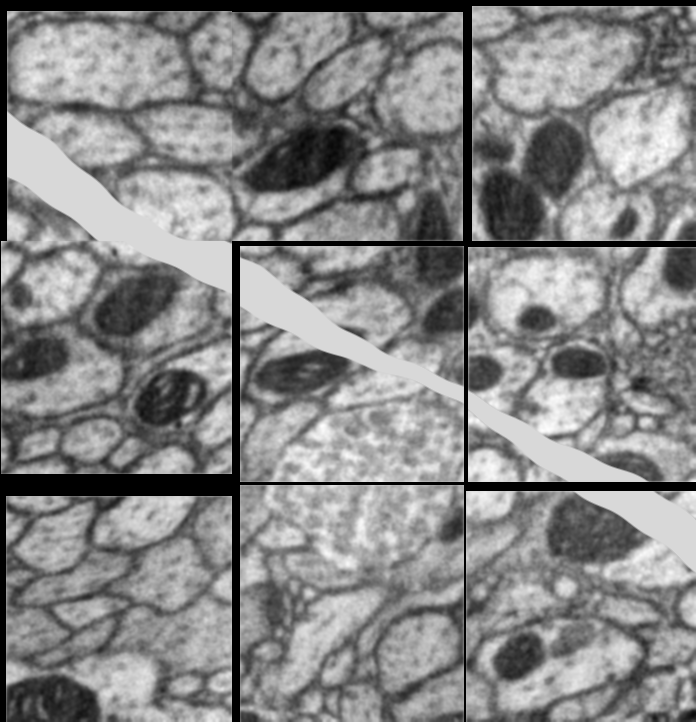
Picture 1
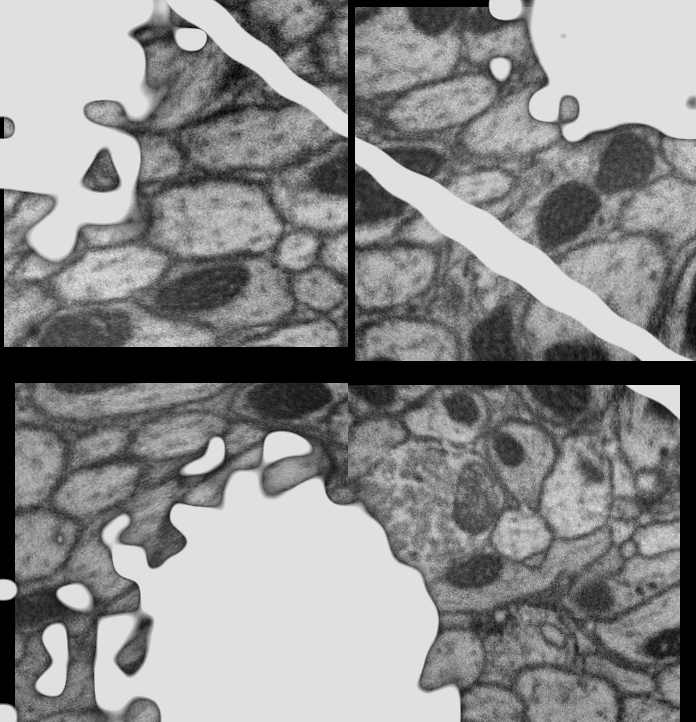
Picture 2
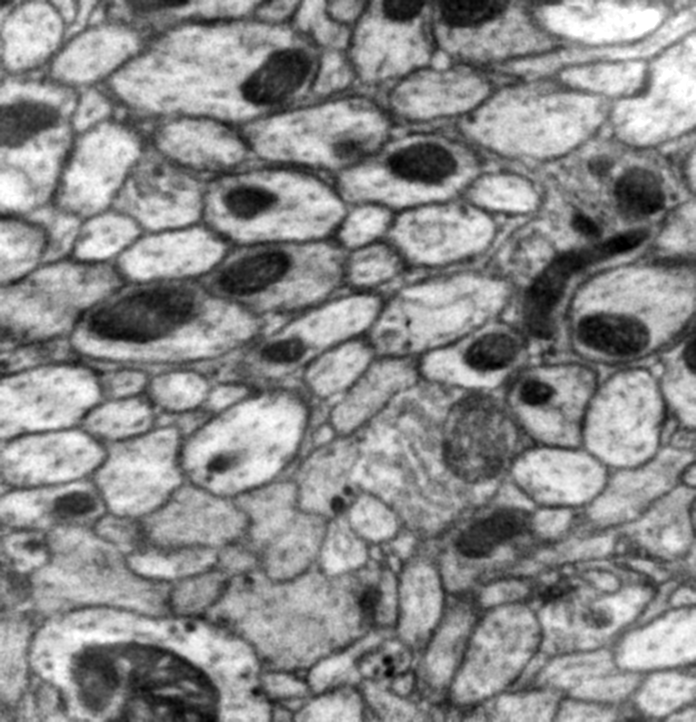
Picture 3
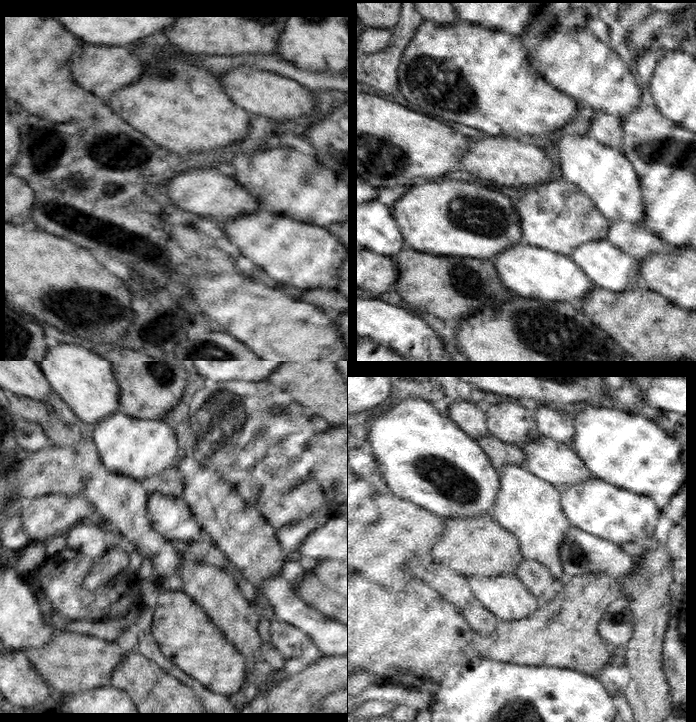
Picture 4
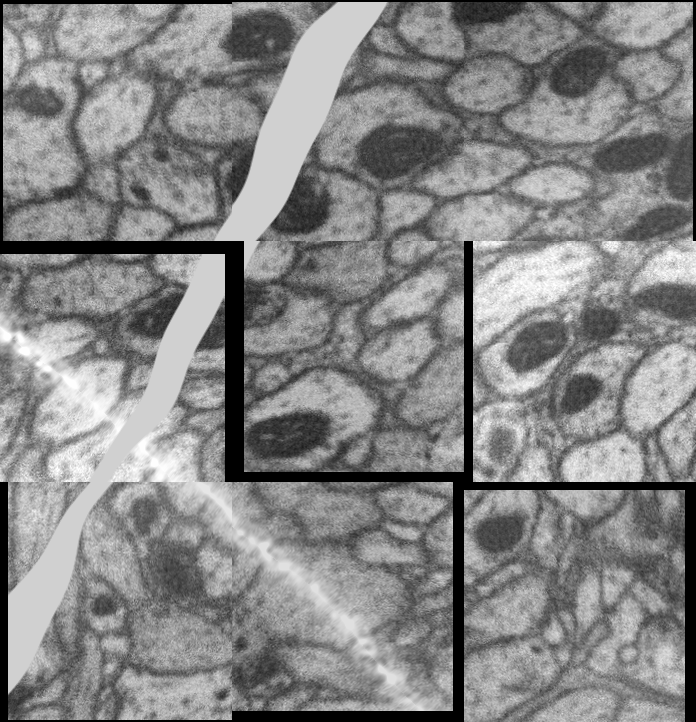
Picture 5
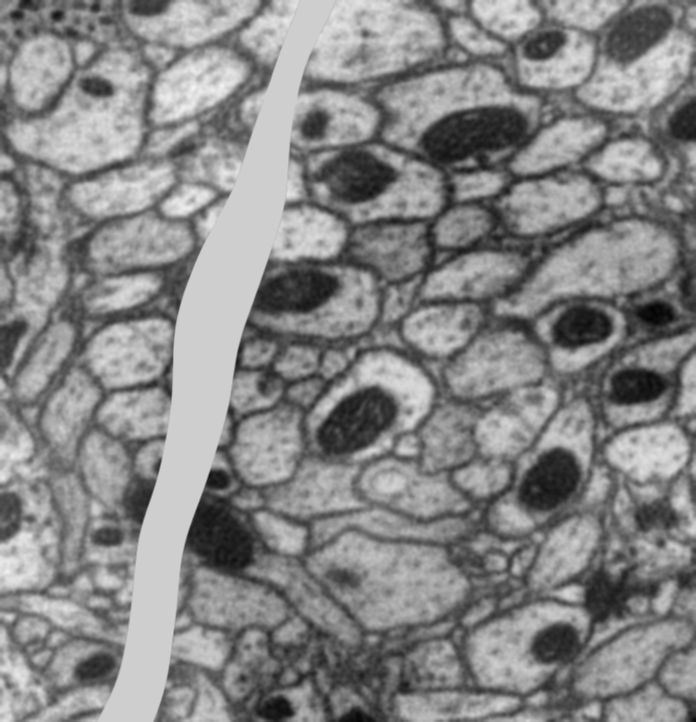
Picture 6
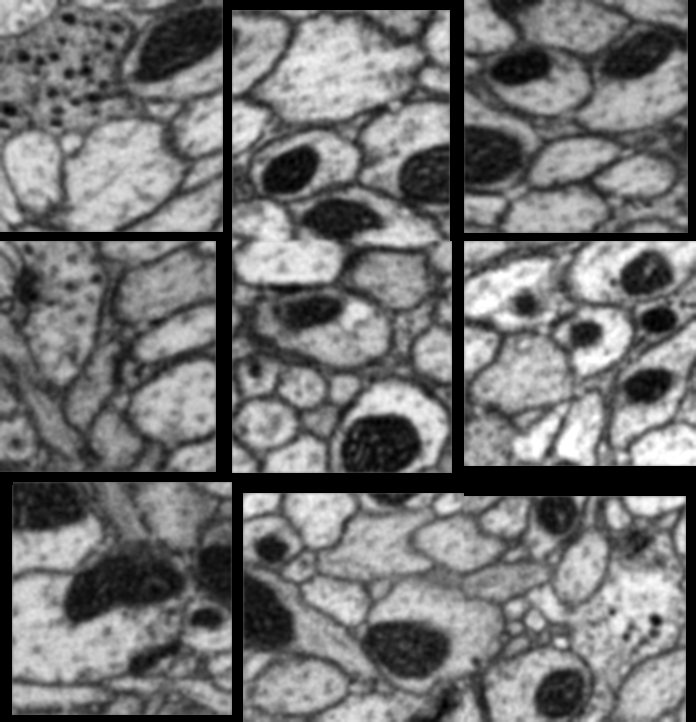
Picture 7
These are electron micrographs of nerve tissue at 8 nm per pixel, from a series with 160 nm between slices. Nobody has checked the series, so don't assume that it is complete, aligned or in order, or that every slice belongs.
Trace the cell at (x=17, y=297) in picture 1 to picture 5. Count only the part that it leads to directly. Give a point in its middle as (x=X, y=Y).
(x=263, y=256)

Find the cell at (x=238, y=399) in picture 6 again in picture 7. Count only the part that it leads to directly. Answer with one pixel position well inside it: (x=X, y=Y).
(x=262, y=425)

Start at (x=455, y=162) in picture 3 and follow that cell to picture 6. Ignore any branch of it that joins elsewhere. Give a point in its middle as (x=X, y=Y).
(x=563, y=144)

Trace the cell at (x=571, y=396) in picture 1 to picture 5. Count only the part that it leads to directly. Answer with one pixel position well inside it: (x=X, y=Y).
(x=670, y=375)

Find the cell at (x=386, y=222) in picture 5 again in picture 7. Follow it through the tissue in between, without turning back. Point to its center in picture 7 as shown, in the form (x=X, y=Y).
(x=474, y=209)

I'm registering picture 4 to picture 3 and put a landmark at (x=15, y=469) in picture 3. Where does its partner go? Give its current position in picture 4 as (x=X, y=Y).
(x=661, y=538)

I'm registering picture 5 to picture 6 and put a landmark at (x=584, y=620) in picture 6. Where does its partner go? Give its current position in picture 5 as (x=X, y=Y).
(x=551, y=663)

